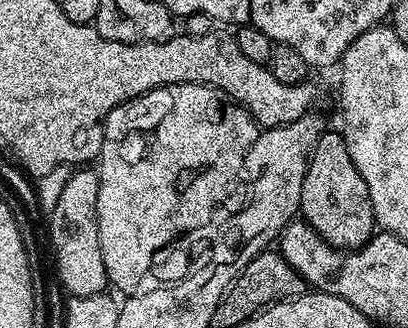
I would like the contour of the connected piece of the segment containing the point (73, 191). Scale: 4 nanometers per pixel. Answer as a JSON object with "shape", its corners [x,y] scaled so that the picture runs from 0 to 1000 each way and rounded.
{"shape":[[[189,515],[172,530],[145,613],[115,655],[120,729],[130,738],[130,790],[140,799],[140,851],[169,905],[245,899],[270,872],[252,808],[252,771],[243,759],[243,540],[235,518],[208,518],[218,515]]]}

